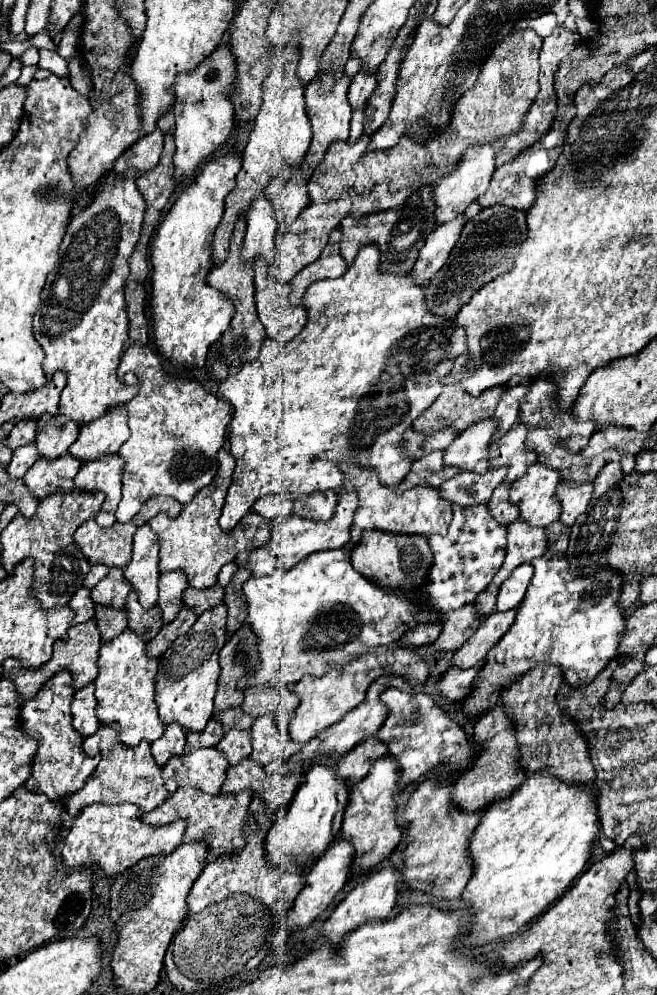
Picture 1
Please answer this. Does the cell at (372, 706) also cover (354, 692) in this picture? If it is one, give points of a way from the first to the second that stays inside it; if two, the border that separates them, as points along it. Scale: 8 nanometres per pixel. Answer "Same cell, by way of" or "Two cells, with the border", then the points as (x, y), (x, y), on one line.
Two cells, with the border (319, 734), (337, 721), (341, 721), (351, 709), (362, 703), (365, 700), (367, 689), (380, 676), (401, 676), (410, 685)

